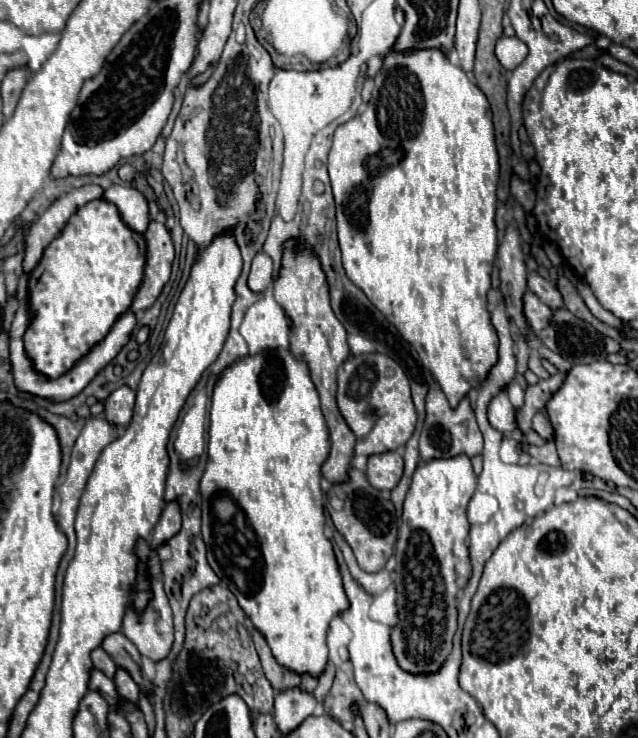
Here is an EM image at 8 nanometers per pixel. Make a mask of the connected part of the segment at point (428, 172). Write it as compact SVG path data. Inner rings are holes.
M412 48L412 50L388 50L384 54L384 62L380 68L380 74L374 78L374 92L370 102L366 104L366 110L346 124L338 126L334 132L334 144L328 156L328 174L334 190L336 200L336 220L338 220L338 240L342 250L342 264L346 270L346 276L368 296L368 300L386 316L386 320L396 326L396 330L402 334L406 342L414 350L418 350L418 356L422 364L432 372L438 386L446 394L452 408L460 402L464 394L472 386L478 386L480 380L486 378L492 364L496 364L496 352L498 352L498 340L496 330L490 324L490 314L486 310L486 292L490 290L490 272L496 258L498 238L496 238L496 184L498 184L498 152L494 146L494 128L492 128L492 110L488 120L488 100L484 92L472 84L466 76L466 72L460 66L450 64L448 56L438 48Z

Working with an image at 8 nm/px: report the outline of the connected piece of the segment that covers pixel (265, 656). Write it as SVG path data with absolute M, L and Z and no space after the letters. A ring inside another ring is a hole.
M250 626L250 634L252 634L252 640L256 644L256 650L258 650L262 668L264 668L264 674L268 676L270 684L274 686L274 690L280 692L280 688L298 686L300 684L300 674L296 674L294 670L288 670L288 668L284 668L284 666L280 666L276 662L276 658L270 652L270 646L268 646L266 638L254 626Z

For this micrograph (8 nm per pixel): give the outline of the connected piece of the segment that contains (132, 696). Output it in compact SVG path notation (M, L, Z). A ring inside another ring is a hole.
M118 666L116 674L114 674L114 684L116 684L118 694L120 694L124 700L138 702L140 688L138 688L138 684L132 680L132 676L130 676L130 672L128 672L128 670L124 670L124 668L120 668L120 666Z

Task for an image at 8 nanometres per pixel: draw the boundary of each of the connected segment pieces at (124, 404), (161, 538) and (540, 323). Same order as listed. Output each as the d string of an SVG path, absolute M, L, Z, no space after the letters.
M128 386L116 388L108 398L106 398L106 420L116 426L128 426L132 418L132 408L134 408L134 390Z
M168 504L164 508L158 524L154 526L152 546L158 548L162 542L166 542L168 538L172 538L178 530L180 530L180 508L176 508L176 504Z
M532 292L524 294L524 318L534 332L540 332L548 326L548 306L542 304Z

